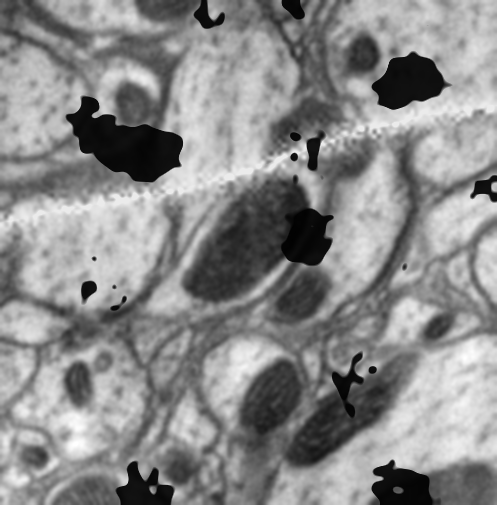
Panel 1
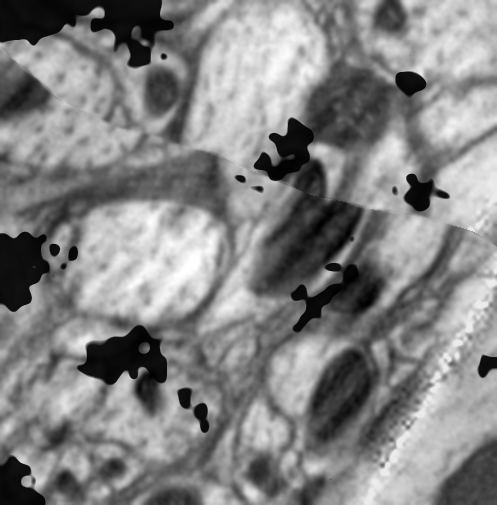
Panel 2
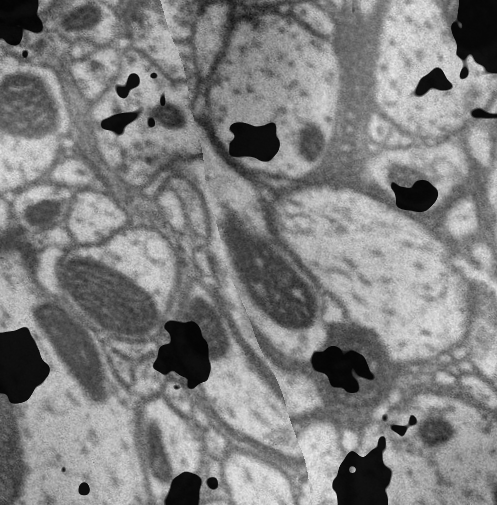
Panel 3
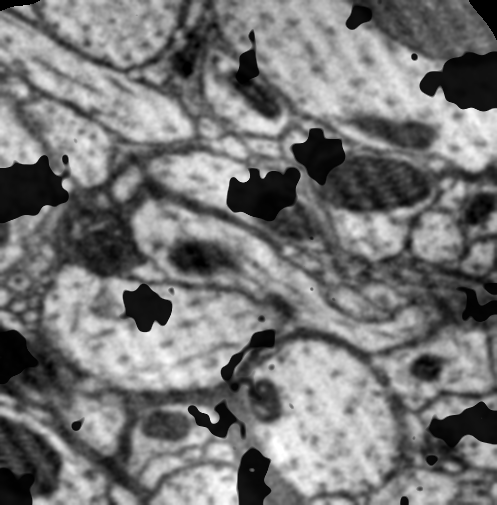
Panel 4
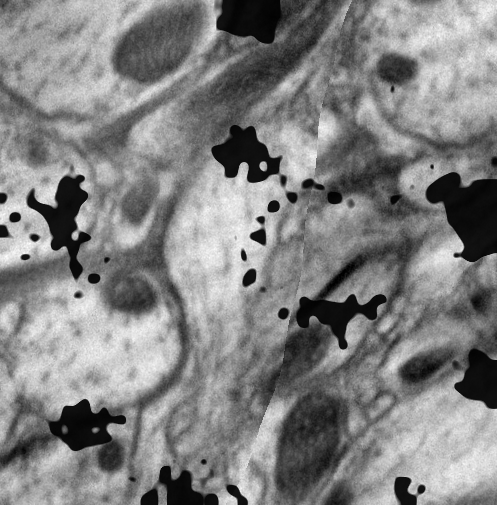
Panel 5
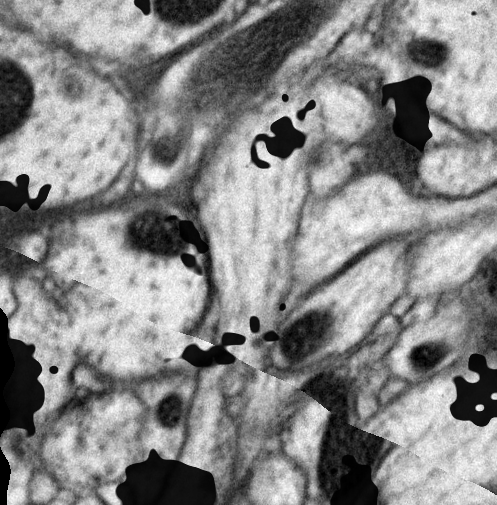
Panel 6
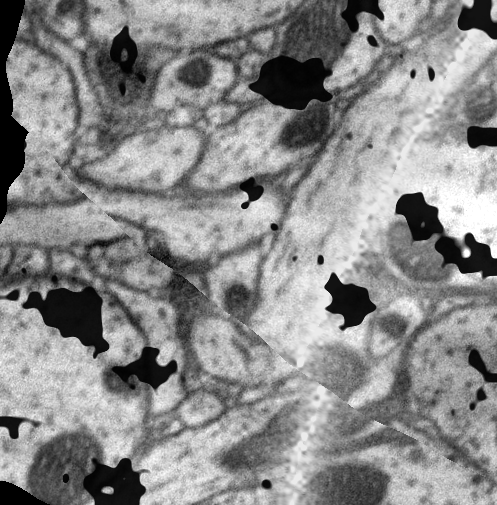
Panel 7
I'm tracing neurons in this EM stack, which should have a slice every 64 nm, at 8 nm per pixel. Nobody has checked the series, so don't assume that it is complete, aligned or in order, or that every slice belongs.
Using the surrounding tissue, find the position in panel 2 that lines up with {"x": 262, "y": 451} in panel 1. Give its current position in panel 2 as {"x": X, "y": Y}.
{"x": 339, "y": 443}

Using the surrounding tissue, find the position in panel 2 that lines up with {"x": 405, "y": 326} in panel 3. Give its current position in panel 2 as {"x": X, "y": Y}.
{"x": 298, "y": 69}

